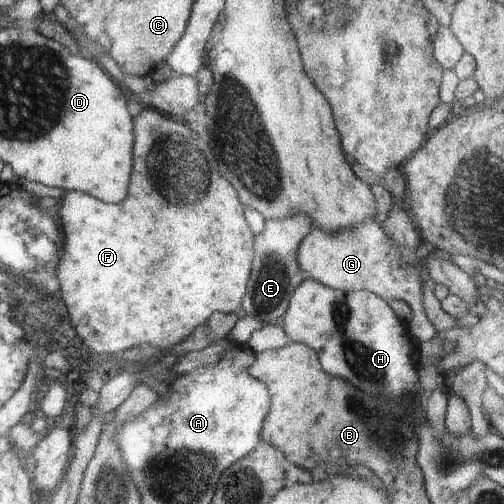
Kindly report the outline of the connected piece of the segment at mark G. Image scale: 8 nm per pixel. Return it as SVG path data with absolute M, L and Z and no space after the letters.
M366 218L352 230L338 232L312 232L300 242L298 266L307 276L337 291L354 292L367 290L386 302L404 300L412 309L413 320L409 334L417 345L437 336L437 330L430 322L428 312L424 312L422 287L426 278L419 259L414 264L402 264L398 244L387 235L382 226L382 218Z

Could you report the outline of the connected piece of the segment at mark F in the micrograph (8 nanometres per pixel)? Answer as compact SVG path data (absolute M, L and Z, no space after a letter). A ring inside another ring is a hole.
M144 101L144 112L140 112L134 118L134 166L132 168L134 170L130 176L130 192L122 204L104 204L92 196L68 192L68 196L64 198L62 210L60 210L62 222L64 222L64 232L66 232L66 248L64 248L62 262L58 264L60 296L66 306L67 318L74 328L73 333L78 334L84 347L93 353L113 355L116 352L128 350L128 348L144 346L144 344L152 344L162 350L168 350L168 348L180 344L182 340L191 338L194 335L194 330L200 324L204 325L204 322L214 312L222 312L222 314L236 312L246 294L247 282L251 273L250 264L254 258L254 236L242 216L242 208L236 200L236 192L226 180L222 180L222 176L216 170L216 162L214 162L208 146L204 144L204 140L200 140L190 130L187 122L181 118L176 120L171 115L163 114Z

